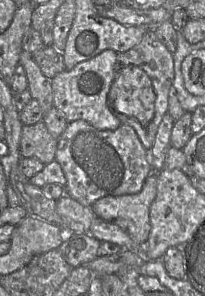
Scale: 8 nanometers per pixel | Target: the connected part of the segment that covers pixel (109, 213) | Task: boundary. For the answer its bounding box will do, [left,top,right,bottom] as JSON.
[91,173,157,247]

